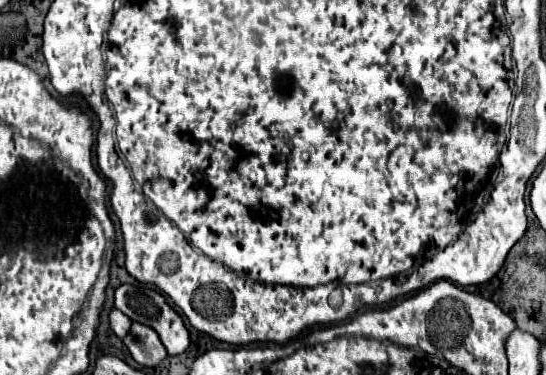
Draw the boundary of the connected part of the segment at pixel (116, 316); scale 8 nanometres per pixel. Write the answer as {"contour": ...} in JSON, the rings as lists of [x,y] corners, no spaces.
{"contour":[[[112,309],[112,313],[110,313],[110,325],[112,325],[112,331],[114,331],[120,339],[124,339],[124,337],[128,335],[130,323],[132,323],[132,321],[130,321],[122,311]]]}

